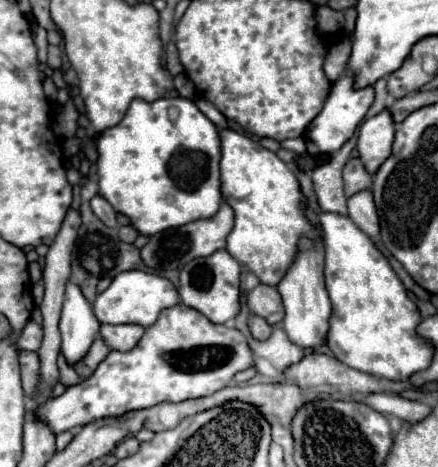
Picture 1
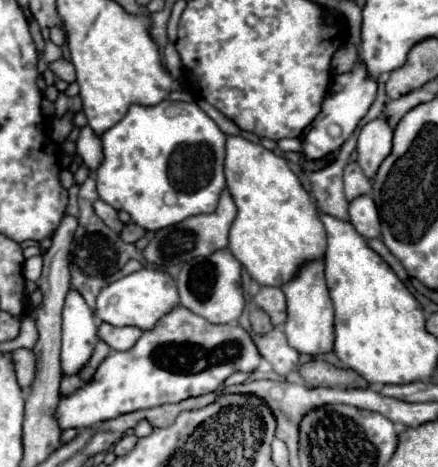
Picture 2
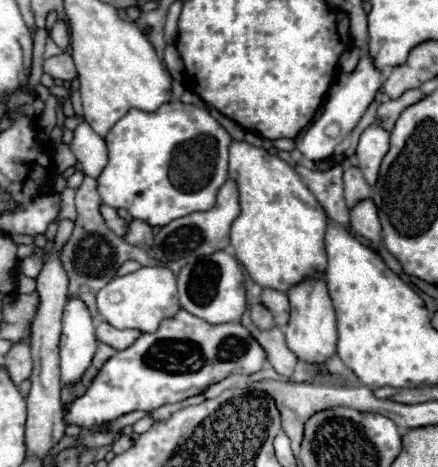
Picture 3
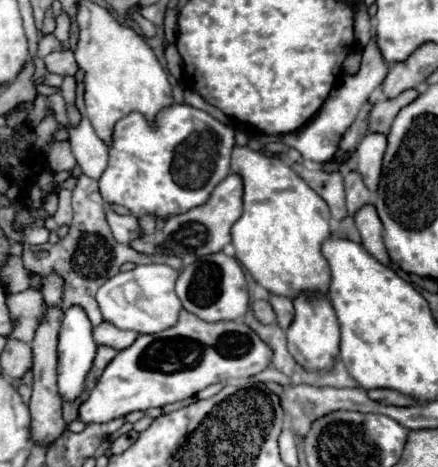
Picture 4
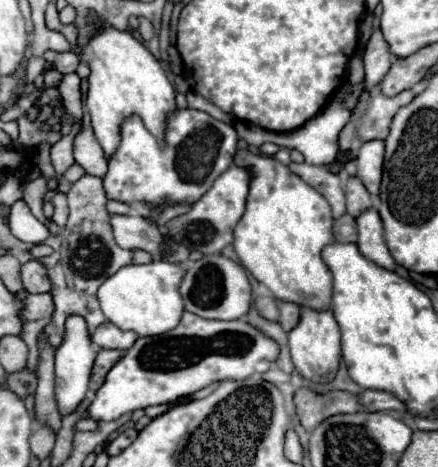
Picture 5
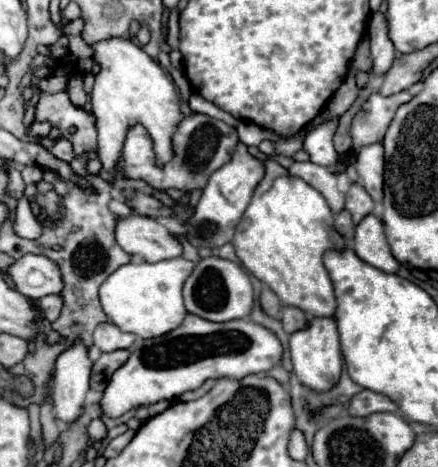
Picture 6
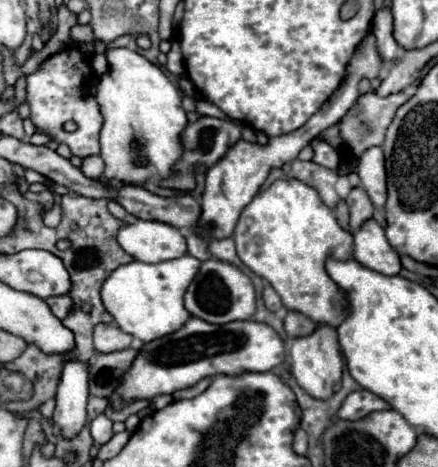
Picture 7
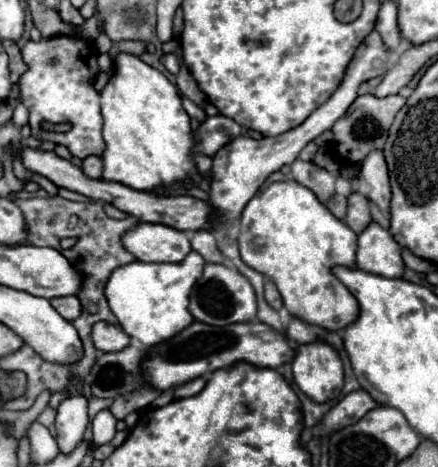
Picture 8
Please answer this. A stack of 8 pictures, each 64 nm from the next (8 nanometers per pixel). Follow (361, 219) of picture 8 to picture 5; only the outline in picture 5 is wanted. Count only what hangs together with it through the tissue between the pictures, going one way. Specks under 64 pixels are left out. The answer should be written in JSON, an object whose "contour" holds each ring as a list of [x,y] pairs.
{"contour":[[[350,178],[348,188],[346,188],[346,210],[348,210],[348,214],[352,218],[358,218],[368,208],[372,208],[372,198],[370,198],[368,190],[364,188],[364,184],[358,178]]]}

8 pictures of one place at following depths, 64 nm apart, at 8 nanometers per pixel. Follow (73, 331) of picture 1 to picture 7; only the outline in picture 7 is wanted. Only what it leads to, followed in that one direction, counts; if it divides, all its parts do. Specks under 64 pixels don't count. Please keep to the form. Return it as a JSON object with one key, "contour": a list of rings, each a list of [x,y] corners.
{"contour":[[[66,362],[62,370],[62,378],[56,392],[56,410],[54,410],[54,424],[60,428],[62,438],[72,440],[80,434],[86,424],[86,402],[88,402],[88,370],[82,362]]]}

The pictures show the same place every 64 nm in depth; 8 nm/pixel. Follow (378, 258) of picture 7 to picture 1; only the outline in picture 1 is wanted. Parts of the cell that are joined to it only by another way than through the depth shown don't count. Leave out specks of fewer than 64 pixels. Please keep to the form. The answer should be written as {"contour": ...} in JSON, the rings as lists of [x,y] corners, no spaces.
{"contour":[[[362,190],[348,198],[348,216],[366,236],[370,236],[370,238],[378,236],[378,232],[380,232],[378,212],[376,212],[370,190]]]}

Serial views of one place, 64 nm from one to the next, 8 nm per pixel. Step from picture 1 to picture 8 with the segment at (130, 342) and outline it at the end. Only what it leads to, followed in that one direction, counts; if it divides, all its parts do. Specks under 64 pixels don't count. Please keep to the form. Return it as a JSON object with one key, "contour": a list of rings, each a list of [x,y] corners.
{"contour":[[[98,322],[92,328],[92,340],[94,346],[102,352],[118,352],[120,348],[126,348],[130,344],[128,334],[110,322]]]}

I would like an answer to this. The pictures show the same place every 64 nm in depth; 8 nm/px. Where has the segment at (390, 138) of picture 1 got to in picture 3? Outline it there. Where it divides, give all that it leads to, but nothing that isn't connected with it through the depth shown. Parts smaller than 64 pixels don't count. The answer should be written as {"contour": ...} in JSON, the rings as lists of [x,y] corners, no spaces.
{"contour":[[[372,124],[370,128],[366,128],[360,136],[360,142],[356,148],[358,168],[362,170],[362,174],[370,186],[376,184],[380,162],[388,152],[388,140],[390,140],[390,134],[384,128],[380,128],[378,124]]]}

